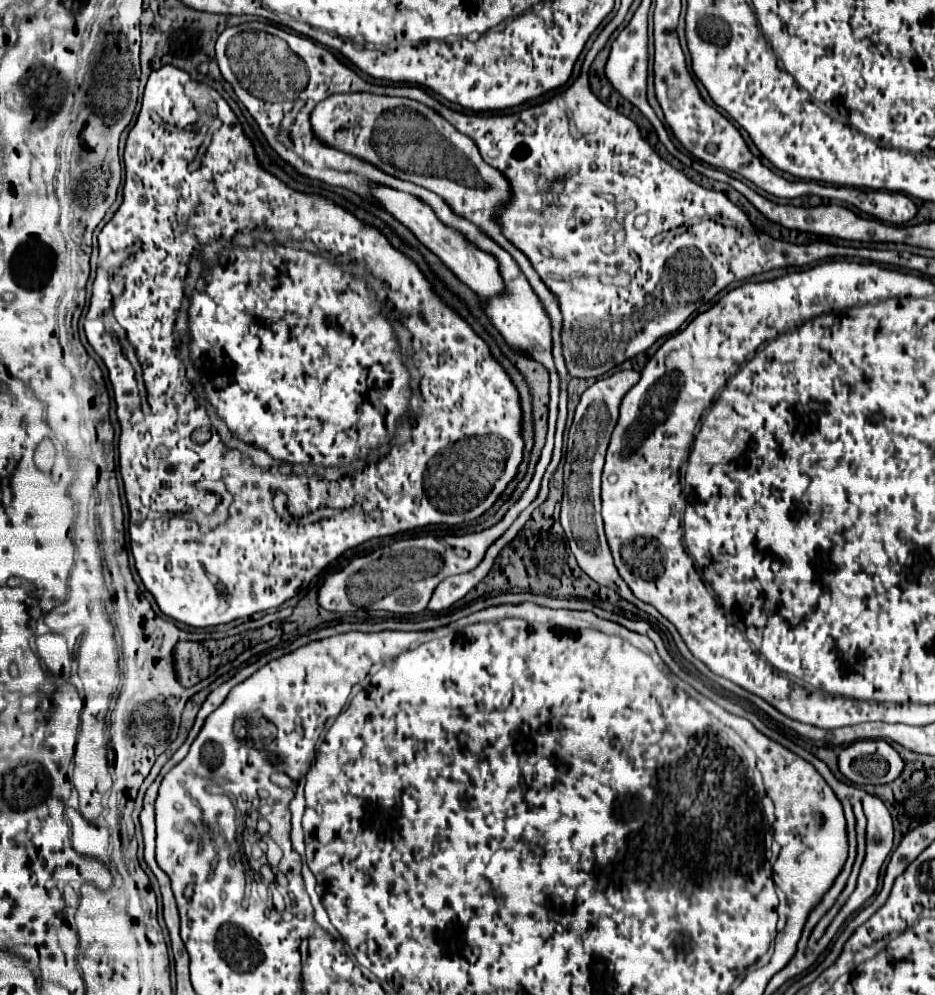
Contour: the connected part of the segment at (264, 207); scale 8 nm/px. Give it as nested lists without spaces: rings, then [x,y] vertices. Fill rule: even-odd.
[[[164,65],[148,77],[142,109],[136,125],[128,133],[124,149],[124,201],[98,235],[98,269],[92,285],[90,307],[84,319],[84,331],[88,343],[108,367],[110,383],[114,385],[116,415],[120,421],[119,471],[128,503],[129,548],[136,571],[164,615],[190,627],[212,627],[240,617],[250,617],[260,611],[278,609],[302,587],[310,585],[310,581],[344,551],[354,549],[368,539],[396,535],[424,525],[460,525],[478,519],[496,503],[508,483],[518,475],[518,467],[524,457],[524,439],[520,393],[510,375],[492,357],[488,343],[442,301],[420,267],[406,253],[398,251],[380,229],[360,221],[332,199],[318,193],[294,191],[276,175],[268,173],[258,163],[252,141],[244,135],[238,117],[218,95],[212,109],[218,121],[200,127],[200,131],[194,133],[192,123],[196,121],[196,109],[184,95],[184,83],[188,81],[188,73],[174,65]],[[254,227],[280,231],[286,233],[288,239],[296,241],[312,239],[318,247],[328,247],[334,255],[340,255],[340,261],[364,261],[370,275],[384,279],[390,285],[390,301],[400,309],[402,321],[412,333],[412,341],[405,347],[405,353],[411,353],[420,367],[420,375],[424,375],[417,387],[424,405],[414,427],[412,441],[402,447],[392,447],[380,463],[368,463],[352,477],[328,481],[320,476],[309,478],[291,471],[285,474],[284,482],[284,474],[278,468],[277,476],[270,477],[245,454],[226,448],[216,432],[206,443],[192,441],[194,429],[203,425],[210,425],[213,429],[213,425],[206,405],[198,403],[196,389],[184,379],[184,365],[176,357],[176,339],[172,331],[176,311],[184,297],[188,261],[198,243],[208,243],[220,235],[230,239],[236,231],[252,233]],[[104,307],[112,307],[116,323],[126,331],[128,341],[136,349],[144,371],[144,383],[148,387],[150,415],[142,413],[134,367],[130,365],[120,339],[104,329]],[[206,480],[223,481],[233,502],[225,523],[210,533],[194,537],[194,528],[199,526],[190,521],[190,517],[194,517],[190,514],[202,511],[210,515],[220,503],[215,494],[196,488],[196,484],[204,484]],[[155,483],[170,489],[168,499],[160,499],[164,489],[160,491]],[[279,490],[293,495],[293,506],[289,510],[292,523],[282,521],[273,507],[273,498]]]

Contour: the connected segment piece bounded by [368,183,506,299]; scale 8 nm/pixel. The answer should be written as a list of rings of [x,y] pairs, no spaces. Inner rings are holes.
[[[368,183],[370,187],[370,193],[382,203],[382,207],[392,213],[394,217],[398,217],[400,223],[404,223],[432,253],[436,253],[452,271],[454,275],[466,283],[474,293],[478,293],[480,297],[484,299],[490,299],[490,297],[502,297],[506,295],[506,283],[502,279],[502,273],[500,273],[500,265],[498,265],[498,259],[492,255],[492,253],[486,253],[482,251],[480,247],[476,247],[466,235],[462,235],[460,231],[444,225],[436,213],[432,211],[430,205],[426,205],[422,199],[418,199],[416,195],[412,193],[406,193],[406,191],[398,191],[398,189],[392,189],[392,187],[386,187],[386,185],[380,185],[380,183]]]

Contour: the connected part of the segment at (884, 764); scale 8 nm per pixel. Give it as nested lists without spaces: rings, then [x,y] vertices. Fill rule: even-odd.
[[[884,739],[856,741],[838,755],[844,777],[858,785],[882,785],[900,777],[904,761]]]

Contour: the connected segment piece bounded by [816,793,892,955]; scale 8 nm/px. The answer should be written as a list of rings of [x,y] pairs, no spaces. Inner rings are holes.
[[[868,793],[862,795],[862,805],[864,805],[864,813],[866,813],[866,819],[868,819],[868,829],[866,829],[866,861],[864,861],[864,865],[862,865],[862,871],[860,871],[860,877],[858,877],[858,887],[856,887],[854,895],[852,895],[852,897],[848,899],[848,903],[840,909],[840,913],[838,913],[836,919],[832,921],[832,925],[826,929],[822,941],[816,945],[816,949],[820,951],[820,955],[828,950],[828,945],[836,937],[838,930],[849,919],[850,915],[852,915],[854,911],[858,911],[858,909],[874,895],[874,891],[876,891],[876,887],[878,887],[878,873],[880,873],[884,859],[888,857],[888,853],[890,853],[890,849],[892,849],[892,817],[890,817],[886,805],[884,805],[878,797],[868,795]]]

